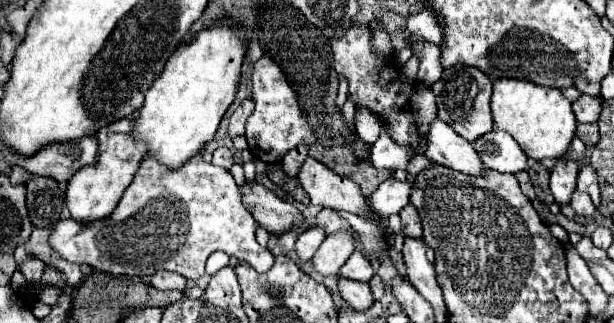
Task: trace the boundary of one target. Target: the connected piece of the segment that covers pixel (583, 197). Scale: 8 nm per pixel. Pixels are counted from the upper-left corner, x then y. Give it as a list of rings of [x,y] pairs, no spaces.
[[[579,190],[573,192],[573,198],[571,198],[569,204],[575,210],[575,214],[585,216],[585,218],[591,218],[593,212],[595,212],[595,204],[591,202],[591,196],[585,194],[585,192],[579,192]]]

